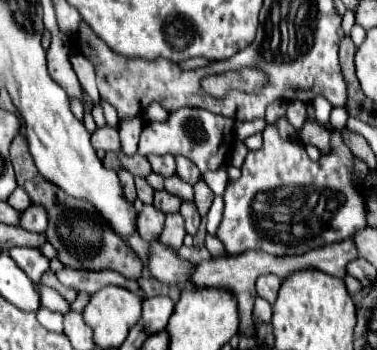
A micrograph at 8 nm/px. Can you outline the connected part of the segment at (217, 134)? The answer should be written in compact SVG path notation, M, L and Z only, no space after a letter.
M181 108L173 114L169 114L167 122L149 122L143 132L141 132L141 140L139 140L139 154L141 156L185 156L189 158L199 172L207 172L207 170L217 170L221 164L227 162L229 156L229 146L233 140L233 120L231 118L223 118L217 114L211 114L207 110L199 110L199 108Z

